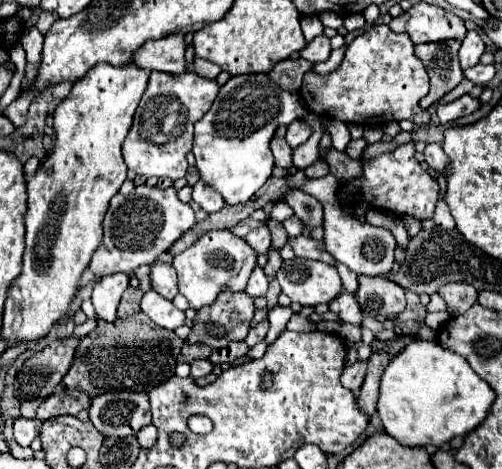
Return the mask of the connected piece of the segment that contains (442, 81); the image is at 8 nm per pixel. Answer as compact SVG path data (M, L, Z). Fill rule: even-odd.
M455 39L441 41L441 43L415 45L415 55L423 61L423 65L429 73L429 79L431 79L431 89L429 89L427 97L423 97L419 101L419 105L423 109L437 103L443 95L447 95L451 89L455 89L461 83L463 71L459 67L459 59L457 59L459 45L461 45L461 41L455 41Z

